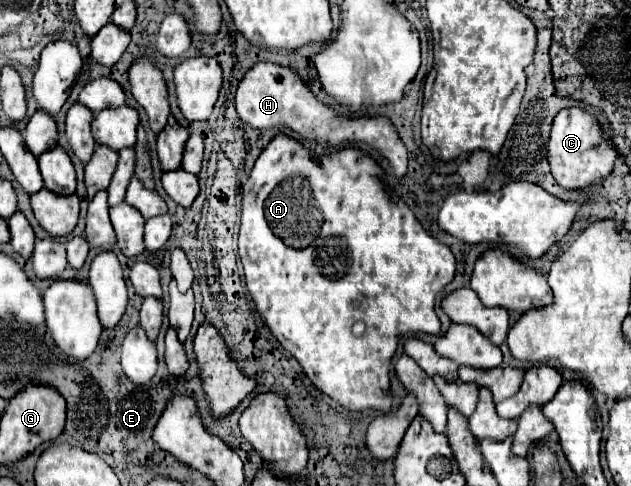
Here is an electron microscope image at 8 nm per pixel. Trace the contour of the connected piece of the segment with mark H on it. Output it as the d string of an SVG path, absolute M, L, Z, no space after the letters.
M257 62L239 82L237 94L235 94L235 106L239 118L259 130L267 128L287 128L295 132L303 144L367 144L375 148L383 158L389 160L389 166L393 170L393 176L399 180L407 172L407 148L399 140L393 124L385 116L375 118L347 118L337 114L333 108L321 104L313 92L301 82L301 78L279 64L271 62Z

